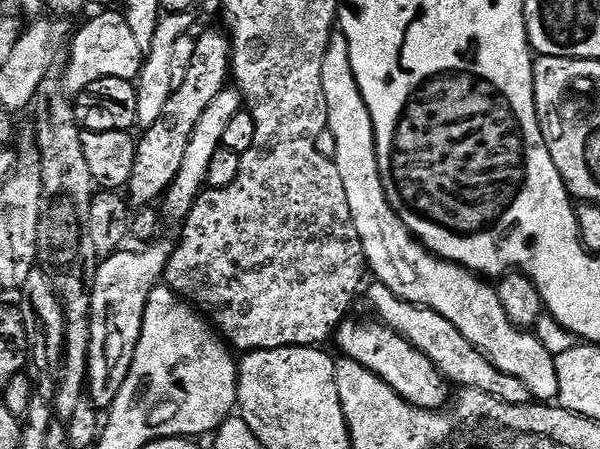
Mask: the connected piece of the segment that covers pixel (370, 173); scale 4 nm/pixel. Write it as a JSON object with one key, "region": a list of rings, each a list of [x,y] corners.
{"region":[[[335,33],[330,38],[330,44],[328,45],[328,53],[324,53],[324,97],[328,101],[328,129],[334,133],[336,137],[336,153],[334,155],[334,160],[337,165],[337,169],[340,171],[340,177],[343,178],[344,191],[348,198],[348,207],[350,213],[350,219],[353,221],[356,227],[356,233],[359,234],[360,245],[364,249],[364,257],[366,258],[366,266],[368,268],[369,274],[377,280],[377,282],[382,283],[388,289],[392,289],[392,293],[396,293],[396,297],[400,297],[404,301],[409,303],[415,303],[418,307],[427,307],[432,309],[436,313],[440,313],[440,317],[444,317],[444,321],[452,321],[452,325],[456,325],[456,329],[460,329],[460,333],[464,333],[464,337],[467,341],[472,344],[472,346],[481,353],[488,361],[492,361],[492,365],[496,365],[496,369],[500,369],[500,373],[508,373],[508,377],[516,377],[516,381],[524,381],[524,385],[528,385],[531,396],[538,401],[554,401],[558,398],[558,382],[556,381],[556,365],[554,364],[554,356],[541,344],[541,341],[537,338],[534,333],[531,333],[526,329],[519,329],[512,325],[512,321],[508,321],[508,315],[504,313],[504,305],[500,305],[500,297],[498,296],[497,290],[493,286],[490,287],[485,278],[479,277],[470,271],[466,267],[461,267],[458,263],[449,263],[446,259],[440,259],[437,255],[433,255],[430,251],[426,250],[424,244],[419,243],[414,235],[403,222],[400,221],[398,215],[394,210],[391,209],[389,201],[386,199],[386,194],[384,193],[383,181],[379,173],[379,161],[378,155],[375,152],[375,137],[374,137],[374,122],[370,120],[370,114],[366,108],[366,102],[364,97],[360,93],[358,88],[358,82],[356,77],[352,73],[352,61],[350,60],[350,50],[348,49],[348,41],[345,35],[341,33]]]}

